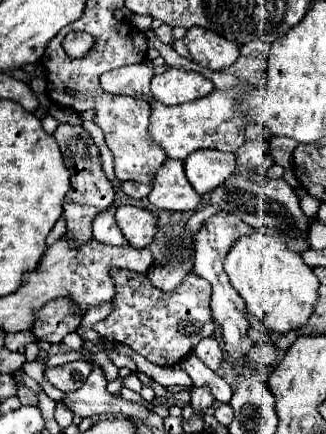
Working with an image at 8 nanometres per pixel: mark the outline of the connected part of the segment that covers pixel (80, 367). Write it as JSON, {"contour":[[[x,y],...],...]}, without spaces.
{"contour":[[[85,360],[67,362],[63,366],[53,366],[45,370],[45,380],[63,392],[75,392],[83,386],[91,372],[91,364]]]}

